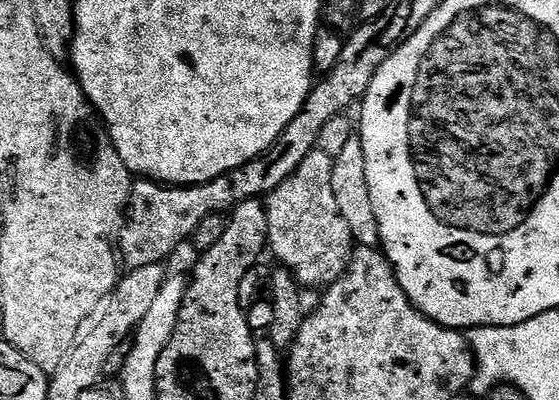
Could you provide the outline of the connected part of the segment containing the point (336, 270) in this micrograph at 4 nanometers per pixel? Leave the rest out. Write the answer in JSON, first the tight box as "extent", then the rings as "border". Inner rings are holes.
{"extent":[265,150,356,288],"border":[[[315,150],[265,199],[268,216],[268,250],[293,274],[302,288],[328,288],[346,273],[356,243],[332,192],[334,159]]]}

